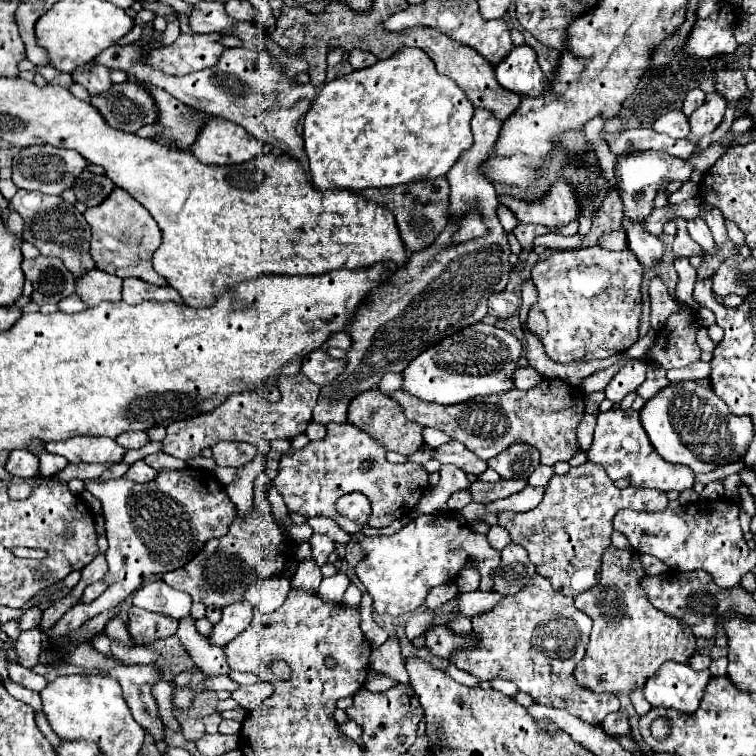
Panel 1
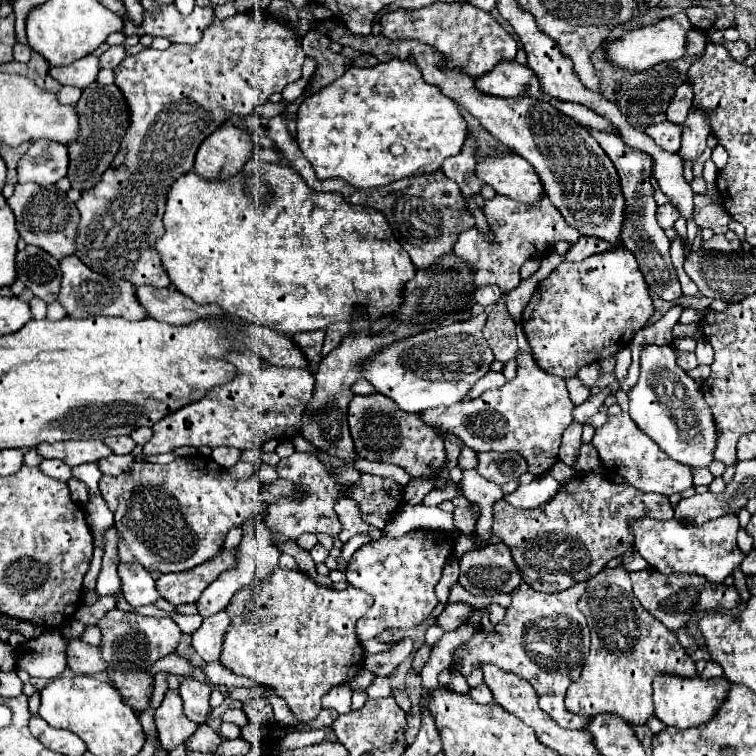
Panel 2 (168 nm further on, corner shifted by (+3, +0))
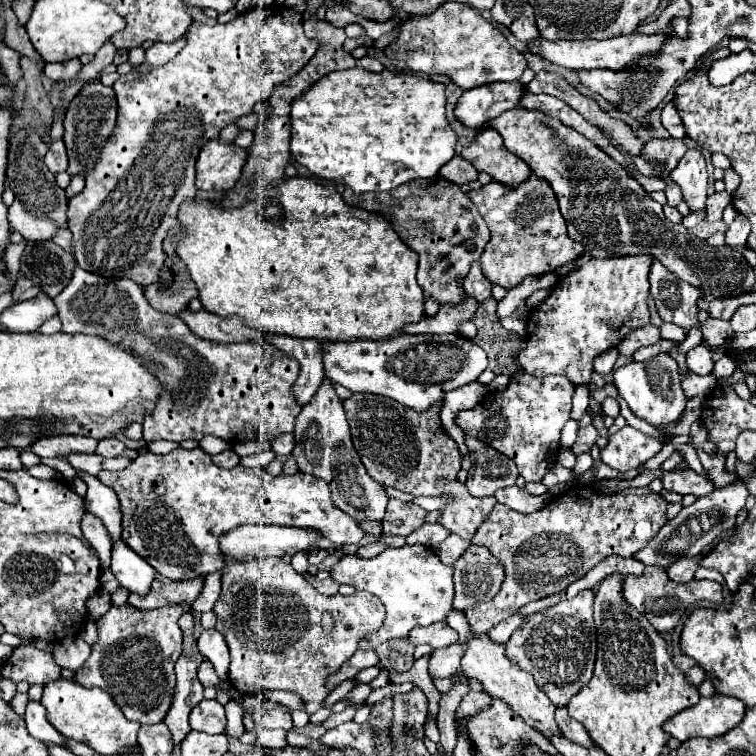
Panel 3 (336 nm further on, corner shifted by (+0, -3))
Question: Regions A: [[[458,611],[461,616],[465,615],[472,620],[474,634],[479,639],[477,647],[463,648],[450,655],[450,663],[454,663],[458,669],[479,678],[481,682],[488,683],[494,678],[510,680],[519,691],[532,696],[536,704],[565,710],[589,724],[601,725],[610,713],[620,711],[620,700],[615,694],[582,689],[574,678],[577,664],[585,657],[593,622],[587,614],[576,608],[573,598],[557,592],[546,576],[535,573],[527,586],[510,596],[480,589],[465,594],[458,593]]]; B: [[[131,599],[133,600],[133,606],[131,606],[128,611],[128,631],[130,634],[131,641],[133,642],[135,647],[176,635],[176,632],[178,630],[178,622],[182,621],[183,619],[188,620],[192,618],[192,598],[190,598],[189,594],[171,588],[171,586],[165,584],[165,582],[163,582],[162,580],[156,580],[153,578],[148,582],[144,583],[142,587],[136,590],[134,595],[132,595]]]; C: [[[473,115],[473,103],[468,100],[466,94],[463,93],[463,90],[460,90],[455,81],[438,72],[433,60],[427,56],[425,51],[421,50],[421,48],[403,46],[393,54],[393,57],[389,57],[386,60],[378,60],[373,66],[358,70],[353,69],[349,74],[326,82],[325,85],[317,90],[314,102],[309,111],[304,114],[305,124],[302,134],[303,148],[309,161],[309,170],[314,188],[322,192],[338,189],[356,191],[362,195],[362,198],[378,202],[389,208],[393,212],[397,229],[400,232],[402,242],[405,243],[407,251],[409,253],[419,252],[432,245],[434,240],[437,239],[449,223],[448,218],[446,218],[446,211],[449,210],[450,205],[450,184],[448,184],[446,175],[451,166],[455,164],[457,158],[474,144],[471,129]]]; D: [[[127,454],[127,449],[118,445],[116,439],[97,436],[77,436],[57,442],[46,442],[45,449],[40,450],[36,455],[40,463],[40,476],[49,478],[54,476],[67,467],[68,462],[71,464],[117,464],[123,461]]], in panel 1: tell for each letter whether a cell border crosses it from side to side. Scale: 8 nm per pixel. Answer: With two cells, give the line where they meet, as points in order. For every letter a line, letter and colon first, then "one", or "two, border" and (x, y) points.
A: two, border (505, 597), (491, 609), (476, 614), (472, 619)
B: two, border (133, 606), (135, 605), (142, 609), (171, 617), (177, 623)
C: two, border (445, 177), (441, 175), (432, 179), (414, 180), (398, 185), (372, 186), (357, 192)
D: two, border (44, 449), (50, 453), (61, 455), (68, 461)

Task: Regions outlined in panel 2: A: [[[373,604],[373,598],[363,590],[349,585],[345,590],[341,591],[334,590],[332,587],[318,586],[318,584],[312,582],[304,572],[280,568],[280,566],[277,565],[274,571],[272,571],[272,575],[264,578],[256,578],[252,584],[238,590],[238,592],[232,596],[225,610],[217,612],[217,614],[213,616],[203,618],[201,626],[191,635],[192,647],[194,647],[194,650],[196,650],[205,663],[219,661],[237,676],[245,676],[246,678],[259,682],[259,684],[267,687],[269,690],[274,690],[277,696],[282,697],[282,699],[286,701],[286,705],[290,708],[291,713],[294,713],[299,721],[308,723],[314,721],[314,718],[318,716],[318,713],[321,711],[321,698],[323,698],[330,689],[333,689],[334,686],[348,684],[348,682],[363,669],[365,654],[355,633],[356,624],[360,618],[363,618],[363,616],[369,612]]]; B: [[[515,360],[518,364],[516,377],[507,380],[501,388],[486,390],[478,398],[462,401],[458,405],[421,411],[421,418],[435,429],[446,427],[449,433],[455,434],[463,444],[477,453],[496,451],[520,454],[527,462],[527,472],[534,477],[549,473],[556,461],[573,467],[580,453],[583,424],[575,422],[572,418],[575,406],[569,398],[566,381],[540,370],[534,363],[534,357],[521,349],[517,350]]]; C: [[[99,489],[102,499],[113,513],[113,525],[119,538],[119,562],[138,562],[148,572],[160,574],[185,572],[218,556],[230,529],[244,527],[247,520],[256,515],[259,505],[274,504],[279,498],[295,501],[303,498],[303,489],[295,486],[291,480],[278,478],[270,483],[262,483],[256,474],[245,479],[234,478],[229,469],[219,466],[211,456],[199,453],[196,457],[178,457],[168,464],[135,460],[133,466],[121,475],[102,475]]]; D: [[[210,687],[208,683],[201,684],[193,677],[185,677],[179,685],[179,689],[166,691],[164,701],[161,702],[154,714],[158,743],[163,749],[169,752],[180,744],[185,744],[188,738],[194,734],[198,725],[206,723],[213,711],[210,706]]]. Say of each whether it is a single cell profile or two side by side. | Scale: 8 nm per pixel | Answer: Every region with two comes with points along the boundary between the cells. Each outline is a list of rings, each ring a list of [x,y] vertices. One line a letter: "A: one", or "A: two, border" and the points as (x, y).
A: two, border (225, 610), (229, 617), (229, 625), (223, 636), (219, 660)
B: two, border (573, 421), (565, 428), (561, 435), (557, 452), (558, 460)
C: one
D: two, border (179, 689), (178, 693), (182, 700), (183, 713), (197, 725)

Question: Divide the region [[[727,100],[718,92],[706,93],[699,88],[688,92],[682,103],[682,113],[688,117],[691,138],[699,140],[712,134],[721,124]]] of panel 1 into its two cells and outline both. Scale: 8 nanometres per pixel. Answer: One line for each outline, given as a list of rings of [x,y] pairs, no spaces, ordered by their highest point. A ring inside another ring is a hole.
[[[694,88],[694,90],[689,91],[685,97],[685,101],[682,103],[682,113],[689,117],[693,114],[694,110],[697,110],[698,106],[704,103],[705,97],[706,92],[703,92],[699,88]]]
[[[718,92],[706,93],[705,101],[688,117],[691,138],[699,140],[712,134],[721,124],[727,107],[727,100]]]

